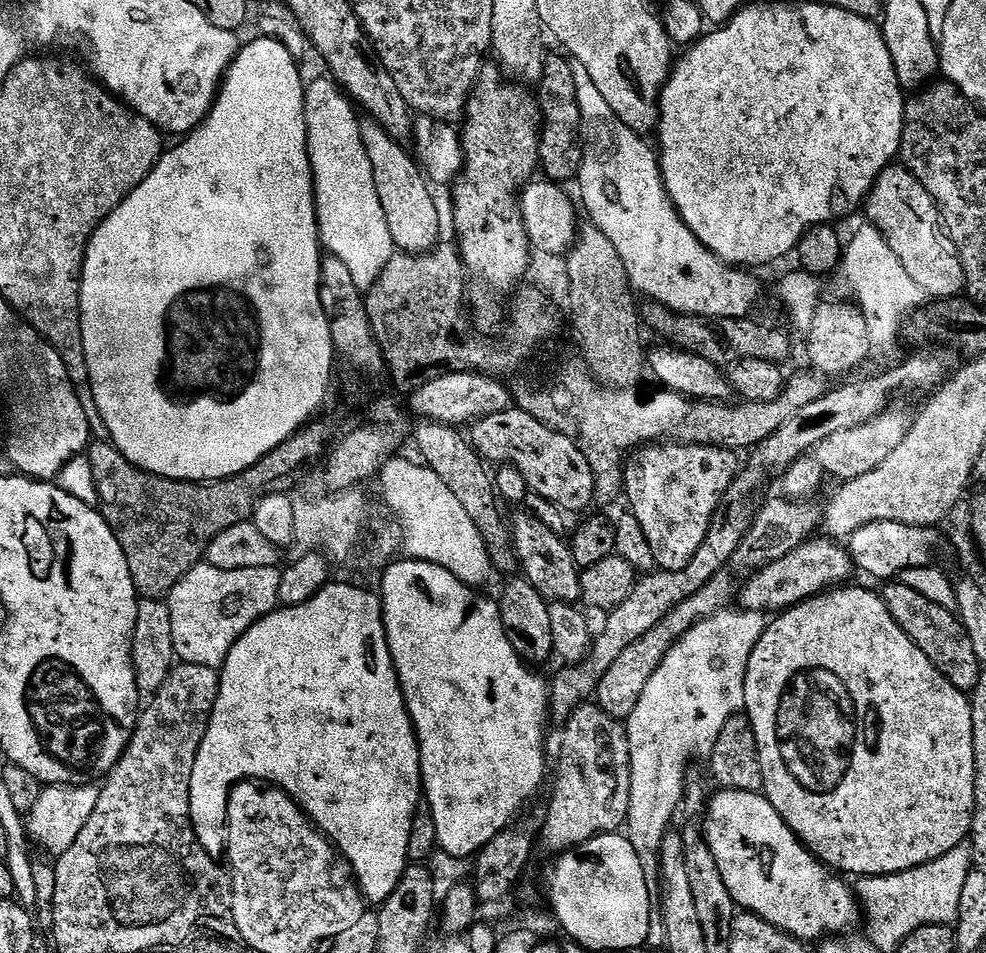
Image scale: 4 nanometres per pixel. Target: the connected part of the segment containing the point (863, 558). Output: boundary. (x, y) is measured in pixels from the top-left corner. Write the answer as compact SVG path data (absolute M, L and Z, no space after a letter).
M873 520L855 531L848 539L849 556L853 565L881 580L890 580L905 568L923 568L931 560L944 538L935 527L910 526L892 521Z

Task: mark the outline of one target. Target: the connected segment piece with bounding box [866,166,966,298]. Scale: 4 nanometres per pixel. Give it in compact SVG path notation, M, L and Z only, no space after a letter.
M889 166L868 193L866 209L871 227L884 235L884 241L898 254L906 274L918 282L921 293L936 298L956 298L965 291L964 271L956 257L956 247L941 221L934 198L903 166Z

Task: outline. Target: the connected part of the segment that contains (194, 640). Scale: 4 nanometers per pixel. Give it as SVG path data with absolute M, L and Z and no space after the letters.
M207 562L191 568L180 581L172 587L166 597L170 610L170 626L174 630L174 650L176 656L185 664L197 664L207 668L221 669L230 650L253 624L262 616L277 611L280 598L281 573L276 568L247 568L246 570L222 570Z

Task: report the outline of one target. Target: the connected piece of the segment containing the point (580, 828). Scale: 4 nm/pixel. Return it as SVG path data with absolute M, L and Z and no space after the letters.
M583 702L573 708L567 719L563 721L564 729L560 732L560 769L557 770L556 789L552 792L552 801L548 804L548 817L544 820L544 844L552 851L552 854L563 854L577 846L591 840L593 836L601 834L612 834L625 827L628 819L628 807L630 806L630 774L632 773L632 763L630 762L630 742L628 741L627 727L621 721L615 720L610 714L601 710L599 704L595 702Z

